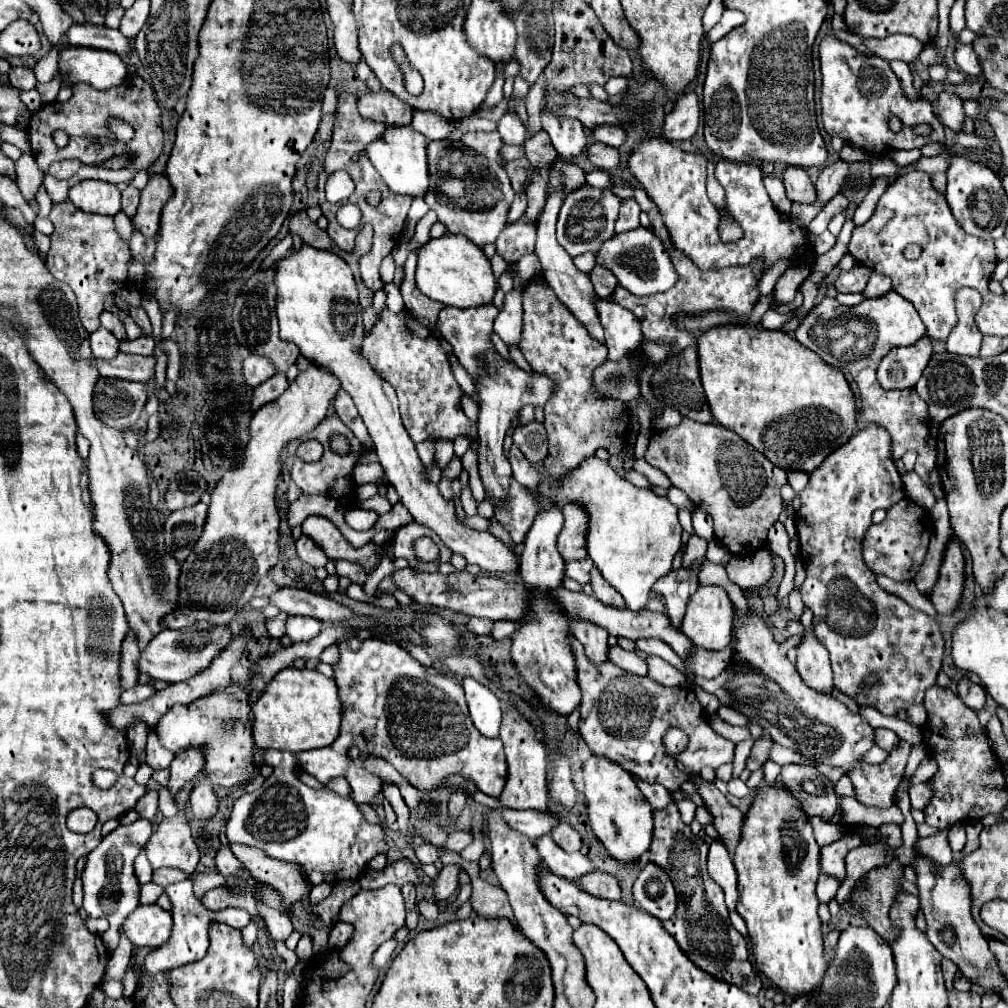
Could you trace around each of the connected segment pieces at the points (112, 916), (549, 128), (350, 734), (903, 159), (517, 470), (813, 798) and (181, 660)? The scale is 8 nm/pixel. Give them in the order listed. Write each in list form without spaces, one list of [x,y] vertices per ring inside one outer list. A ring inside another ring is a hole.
[[[137,819],[131,825],[119,825],[113,833],[109,833],[97,849],[93,849],[87,857],[87,869],[83,873],[83,889],[85,889],[85,899],[83,899],[83,909],[87,917],[105,917],[109,921],[109,929],[103,935],[103,943],[109,951],[115,949],[115,937],[119,937],[119,925],[125,921],[125,917],[139,907],[139,881],[135,879],[133,871],[133,861],[135,855],[131,851],[141,851],[143,843],[147,841],[147,835],[153,833],[151,821],[147,819]]]
[[[543,111],[543,129],[551,137],[557,153],[569,161],[577,161],[587,145],[587,129],[573,119],[553,117],[551,111]]]
[[[355,637],[339,643],[339,663],[333,665],[333,671],[339,685],[339,697],[343,701],[341,733],[335,743],[327,747],[297,753],[299,765],[303,765],[303,769],[319,783],[327,783],[335,777],[345,777],[349,765],[361,767],[369,757],[381,757],[391,763],[399,771],[399,775],[419,791],[433,791],[449,775],[461,775],[465,779],[471,779],[477,789],[491,797],[497,797],[501,793],[501,787],[505,785],[507,763],[503,751],[499,751],[499,739],[485,739],[473,727],[467,713],[463,687],[455,677],[445,675],[439,669],[421,665],[397,643],[383,639],[359,641]],[[349,747],[357,747],[361,751],[355,761],[349,757]]]
[[[913,149],[913,151],[889,151],[889,157],[899,163],[899,165],[907,165],[907,163],[915,163],[921,157],[921,149]]]
[[[517,445],[511,447],[511,455],[509,455],[509,463],[513,467],[513,477],[527,489],[531,489],[533,493],[539,491],[541,487],[541,477],[537,467],[533,467],[525,455],[521,455],[521,451],[517,451]]]
[[[783,765],[779,783],[801,803],[807,817],[817,815],[823,821],[831,821],[839,807],[831,781],[827,781],[827,777],[823,777],[815,767]]]
[[[207,621],[193,623],[183,629],[167,629],[157,635],[145,651],[141,651],[141,661],[139,661],[139,671],[149,673],[153,679],[165,679],[169,683],[185,681],[201,673],[203,669],[209,667],[209,663],[219,657],[225,647],[235,639],[233,631],[229,625],[211,625]]]

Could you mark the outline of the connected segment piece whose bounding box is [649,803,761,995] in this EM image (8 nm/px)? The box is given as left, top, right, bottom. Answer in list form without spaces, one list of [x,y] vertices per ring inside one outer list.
[[[675,803],[663,811],[655,811],[653,817],[655,817],[655,831],[649,847],[649,859],[667,871],[679,897],[675,915],[669,921],[663,921],[663,927],[671,933],[671,937],[677,941],[683,953],[701,971],[713,975],[719,981],[735,985],[749,995],[757,995],[761,989],[761,977],[749,961],[747,941],[729,921],[723,889],[717,883],[713,883],[713,879],[705,871],[709,845],[703,839],[699,843],[699,839],[691,833],[691,827],[681,821]]]

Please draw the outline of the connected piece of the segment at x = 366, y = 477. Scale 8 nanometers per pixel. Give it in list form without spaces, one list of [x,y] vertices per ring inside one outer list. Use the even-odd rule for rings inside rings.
[[[363,461],[355,467],[353,471],[355,481],[357,483],[375,483],[379,485],[379,495],[387,493],[387,485],[385,485],[385,475],[383,475],[383,467],[379,465],[379,461]]]

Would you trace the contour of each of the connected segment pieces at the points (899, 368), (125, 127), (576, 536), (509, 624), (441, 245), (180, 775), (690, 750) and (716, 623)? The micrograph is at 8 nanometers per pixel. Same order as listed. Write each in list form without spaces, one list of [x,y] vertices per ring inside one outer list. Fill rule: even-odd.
[[[929,337],[919,339],[909,347],[895,347],[893,353],[887,353],[877,369],[877,379],[883,389],[911,389],[917,385],[923,369],[931,359],[933,347]]]
[[[109,117],[107,119],[107,131],[113,133],[117,137],[117,141],[131,141],[133,135],[135,135],[135,129],[119,117]]]
[[[579,503],[563,505],[565,525],[559,535],[557,547],[565,561],[585,559],[587,557],[587,531],[589,531],[589,513]]]
[[[508,620],[496,621],[494,622],[490,637],[494,640],[510,637],[510,635],[515,631],[515,625],[514,622]]]
[[[445,233],[439,239],[431,239],[417,257],[417,287],[429,299],[459,309],[493,303],[493,295],[499,283],[491,271],[491,261],[485,257],[483,249],[469,243],[469,239],[463,235]]]
[[[187,747],[185,751],[179,751],[169,767],[171,781],[169,781],[169,793],[175,795],[189,779],[197,777],[205,767],[205,755],[201,747]]]
[[[575,637],[571,639],[571,645],[577,657],[579,687],[583,691],[583,701],[579,705],[579,735],[595,755],[609,755],[639,777],[639,781],[661,783],[669,791],[679,789],[689,775],[699,775],[703,767],[717,769],[723,763],[733,763],[735,743],[711,729],[703,707],[691,689],[665,687],[649,677],[629,675],[611,661],[597,667],[589,661],[583,645]],[[669,727],[681,727],[689,735],[689,747],[677,759],[665,755],[663,751],[663,735]],[[675,761],[683,761],[689,773],[677,769]]]
[[[699,585],[699,589],[691,595],[687,603],[687,611],[681,623],[681,629],[689,639],[695,643],[695,647],[705,647],[711,651],[725,649],[733,643],[733,617],[735,607],[727,595],[727,591],[719,585]]]

